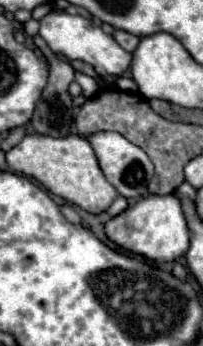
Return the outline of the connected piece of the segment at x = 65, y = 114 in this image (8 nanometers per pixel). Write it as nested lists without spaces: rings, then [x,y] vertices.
[[[35,36],[35,46],[45,54],[49,60],[49,82],[43,90],[41,102],[35,110],[31,126],[37,134],[63,138],[73,134],[73,114],[71,114],[71,96],[67,92],[69,84],[73,82],[75,70],[69,62],[59,60],[41,36]]]

